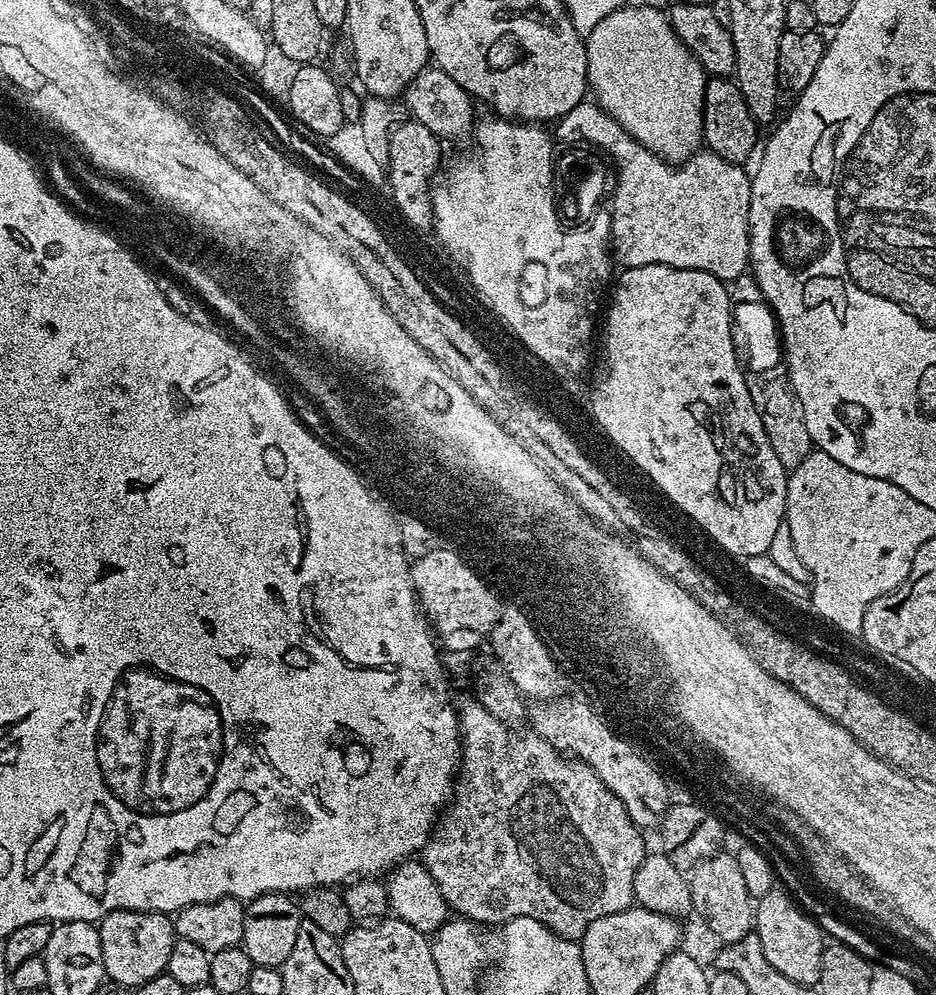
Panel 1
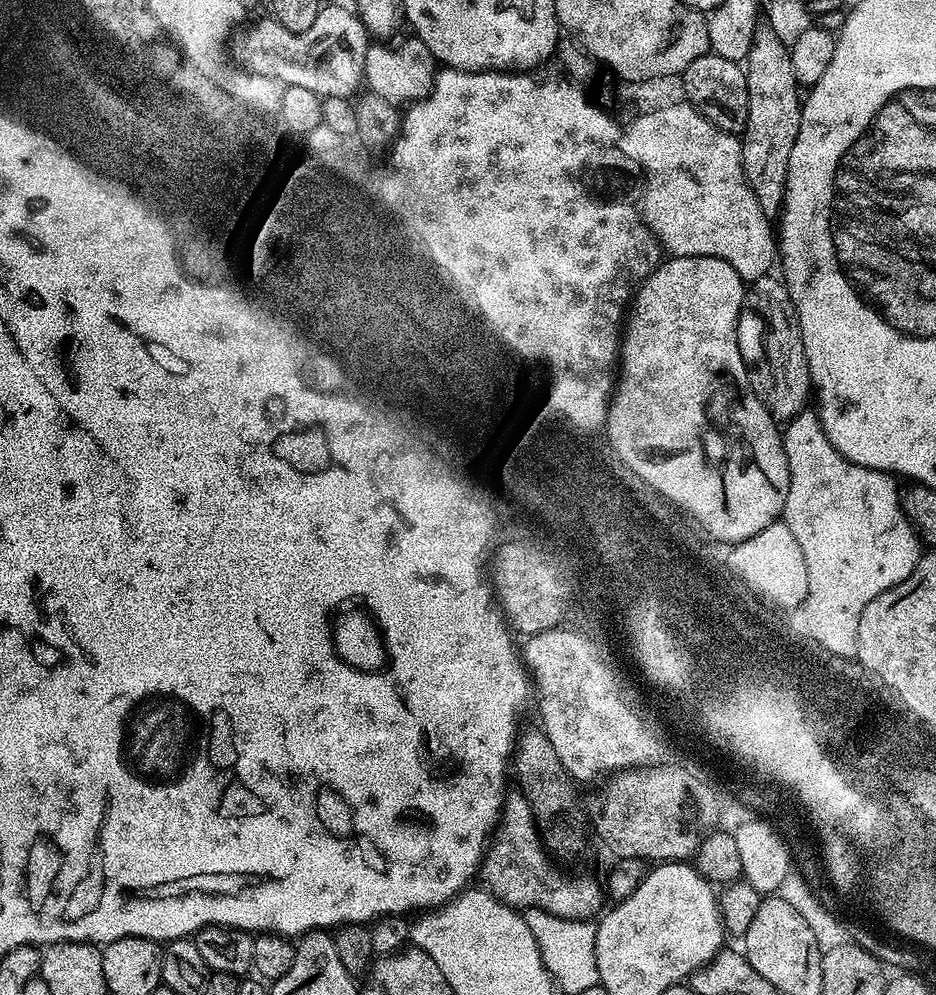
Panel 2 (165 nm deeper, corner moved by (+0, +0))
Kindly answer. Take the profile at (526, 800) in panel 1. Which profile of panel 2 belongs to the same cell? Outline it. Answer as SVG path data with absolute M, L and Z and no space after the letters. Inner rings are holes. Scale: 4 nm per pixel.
M523 794L515 795L505 795L502 819L495 829L494 839L487 845L483 860L480 861L480 884L489 895L512 909L540 908L563 920L591 921L605 907L606 892L601 881L599 884L587 875L583 880L570 881L555 863L552 865L552 860L544 849L542 832L532 817L528 799Z

